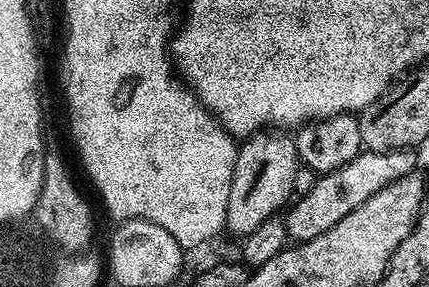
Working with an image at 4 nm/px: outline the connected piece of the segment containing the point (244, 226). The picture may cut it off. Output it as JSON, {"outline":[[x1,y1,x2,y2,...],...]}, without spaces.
{"outline":[[261,130,247,137,239,145,234,162,230,202,226,202,227,231,232,231,238,238,245,238,262,222,279,213,293,199,294,174,300,166,296,141,287,131]]}

